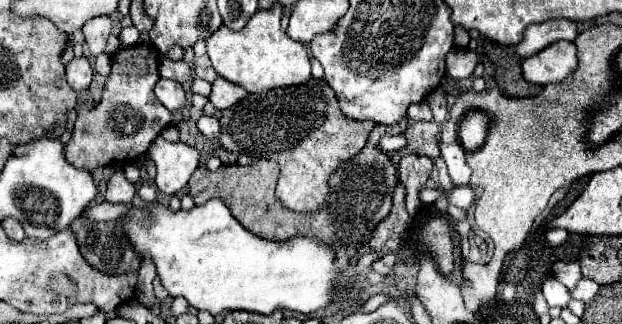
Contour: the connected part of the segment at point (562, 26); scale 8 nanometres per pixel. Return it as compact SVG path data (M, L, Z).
M569 19L533 23L525 29L523 39L515 45L515 53L519 57L531 57L555 41L561 41L561 39L575 41L575 37L577 37L577 25Z

